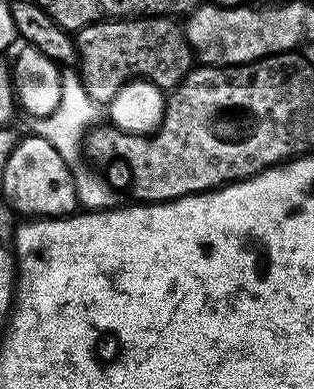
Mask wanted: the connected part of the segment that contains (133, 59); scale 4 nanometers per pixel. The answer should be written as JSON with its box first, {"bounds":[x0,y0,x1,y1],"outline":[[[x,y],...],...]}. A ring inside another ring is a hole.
{"bounds":[76,16,196,106],"outline":[[[169,16],[100,20],[97,24],[89,24],[79,30],[76,34],[76,43],[78,45],[77,67],[80,69],[81,82],[88,95],[99,106],[109,105],[116,90],[120,90],[120,86],[124,86],[130,80],[150,80],[157,88],[173,90],[196,64],[196,53],[190,47],[183,25]]]}

